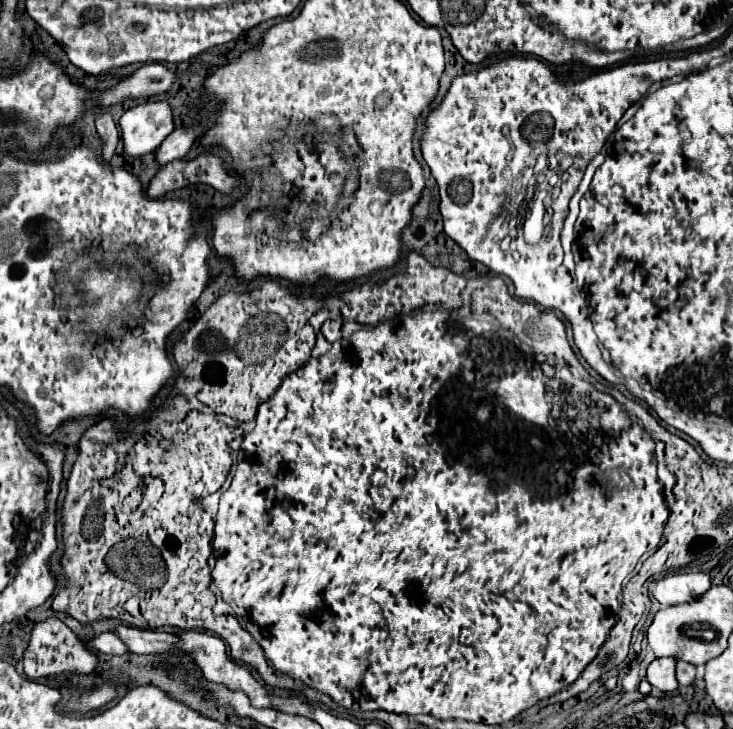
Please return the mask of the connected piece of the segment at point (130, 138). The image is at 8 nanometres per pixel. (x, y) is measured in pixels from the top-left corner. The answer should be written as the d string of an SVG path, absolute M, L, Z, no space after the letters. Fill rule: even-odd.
M165 100L129 108L119 124L123 130L125 154L133 158L153 152L175 128L173 110Z

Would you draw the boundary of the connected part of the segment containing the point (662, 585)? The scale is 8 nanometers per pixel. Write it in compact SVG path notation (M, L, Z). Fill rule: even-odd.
M683 572L667 574L653 584L653 596L663 606L683 604L699 598L711 588L711 578L705 572Z

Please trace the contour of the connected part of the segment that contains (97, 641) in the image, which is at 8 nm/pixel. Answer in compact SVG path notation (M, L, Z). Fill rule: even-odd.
M111 632L97 634L95 638L85 640L85 644L87 644L87 648L91 648L95 652L103 652L103 654L119 654L121 656L121 654L127 652L125 644L115 634L111 634Z

